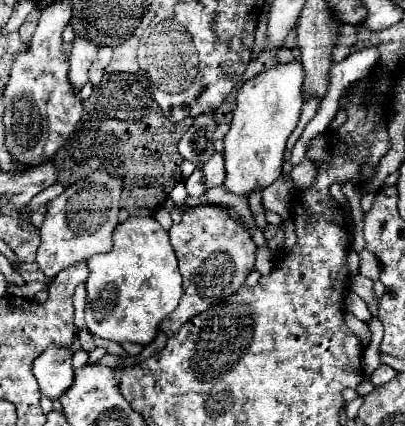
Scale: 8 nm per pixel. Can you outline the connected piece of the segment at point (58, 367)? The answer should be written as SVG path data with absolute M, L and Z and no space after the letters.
M49 347L33 363L33 375L39 381L39 389L49 399L59 399L73 385L71 349Z

